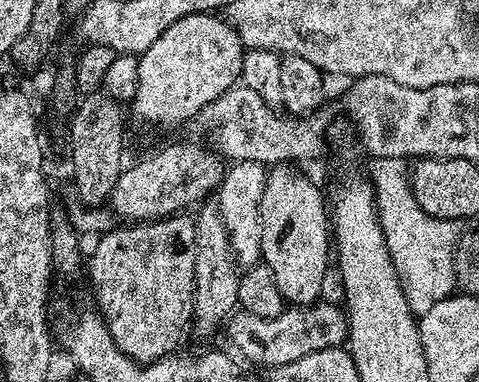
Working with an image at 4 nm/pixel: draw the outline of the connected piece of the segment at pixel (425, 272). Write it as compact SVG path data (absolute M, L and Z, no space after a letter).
M372 158L370 164L372 164L370 181L373 190L376 191L376 210L380 213L380 227L384 233L384 242L392 254L392 263L400 286L404 290L404 295L408 297L412 313L417 316L425 314L430 312L430 308L434 308L434 304L438 304L438 300L449 297L456 290L454 248L462 229L461 223L450 218L435 218L422 212L422 208L418 208L418 200L414 200L412 179L405 159Z

